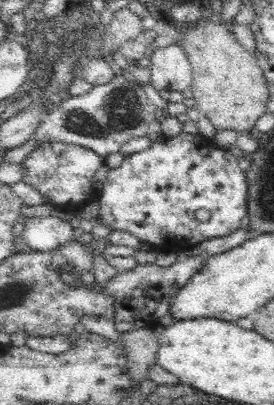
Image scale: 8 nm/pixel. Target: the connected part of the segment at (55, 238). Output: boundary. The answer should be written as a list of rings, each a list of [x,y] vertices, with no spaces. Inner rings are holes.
[[[31,217],[24,223],[21,237],[31,250],[53,252],[73,239],[74,228],[59,217]]]

